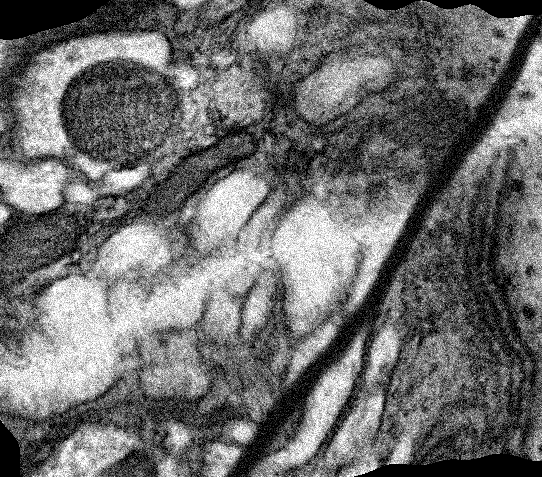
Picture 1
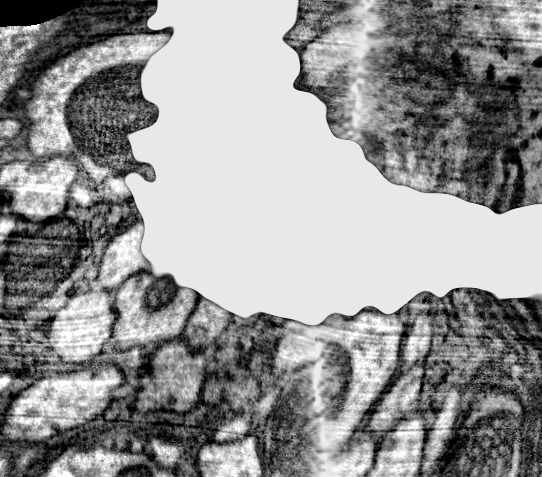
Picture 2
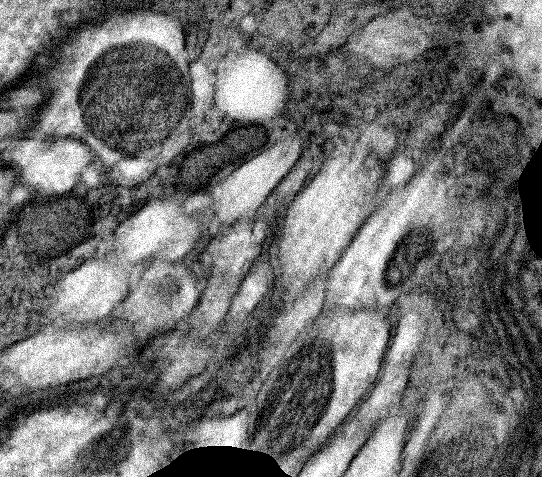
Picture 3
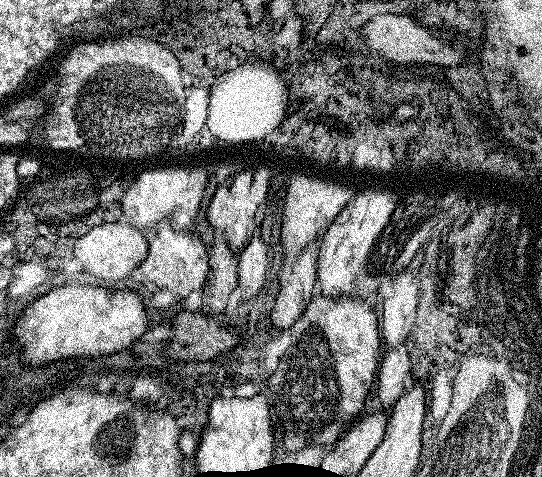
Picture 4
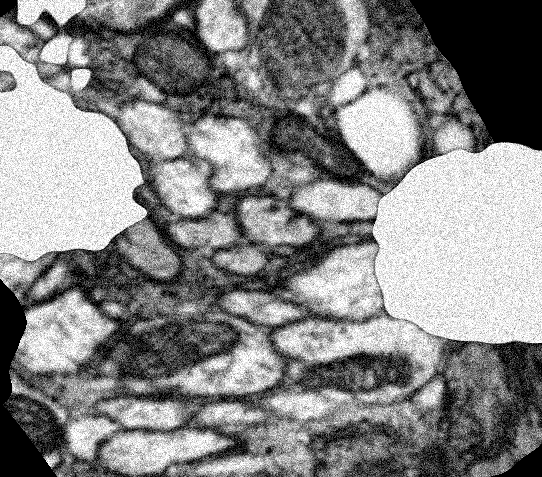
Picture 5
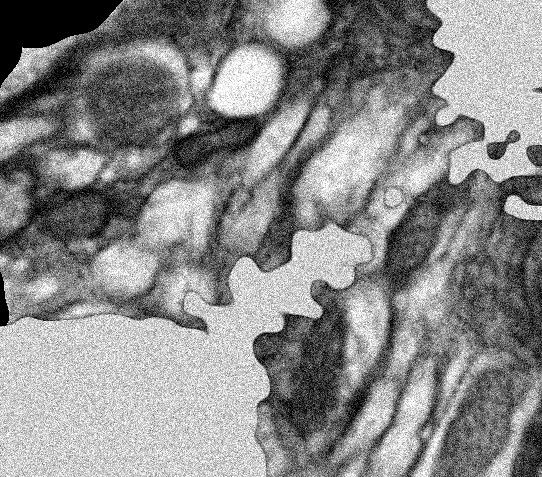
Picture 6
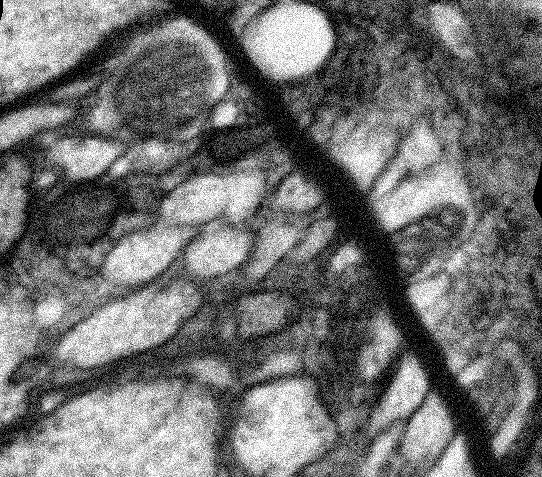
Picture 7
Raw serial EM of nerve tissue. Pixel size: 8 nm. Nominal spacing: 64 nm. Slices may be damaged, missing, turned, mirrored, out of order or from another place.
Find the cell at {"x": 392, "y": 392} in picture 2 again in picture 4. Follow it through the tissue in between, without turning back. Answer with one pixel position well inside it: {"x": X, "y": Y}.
{"x": 393, "y": 380}

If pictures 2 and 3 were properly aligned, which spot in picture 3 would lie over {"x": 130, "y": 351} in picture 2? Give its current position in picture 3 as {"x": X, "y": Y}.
{"x": 124, "y": 332}

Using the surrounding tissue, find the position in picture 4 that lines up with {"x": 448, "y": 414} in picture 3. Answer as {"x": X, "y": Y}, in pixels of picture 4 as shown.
{"x": 457, "y": 400}

